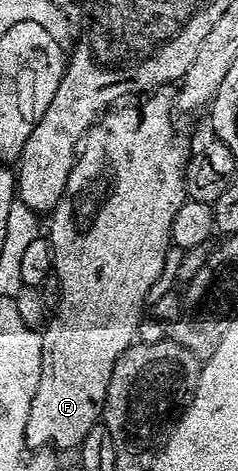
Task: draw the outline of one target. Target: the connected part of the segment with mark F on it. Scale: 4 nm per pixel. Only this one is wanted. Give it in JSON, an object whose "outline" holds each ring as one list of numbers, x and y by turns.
{"outline":[[153,92,144,99,141,106,141,114,129,104,121,104,101,115,94,122,87,133,74,157,73,167,67,176,65,191,61,199,54,204,49,218,49,231,47,237,53,249,53,274,61,285,61,299,57,305,53,318,46,324,41,334,41,375,39,376,39,388,35,388,35,400,31,400,31,412,27,415,27,432,25,433,25,445,30,451,56,448,58,451,80,447,81,442,91,432,94,425,99,422,105,409,105,397,107,388,111,384,111,372,123,356,128,346,134,345,137,338,137,329,141,323,141,315,146,309,148,293,152,285,160,278,163,272,164,257,171,245,171,223,175,220,175,212,186,202,185,196,185,164,189,160,189,152,186,143,173,138,173,126,169,123,169,117,175,114,175,106,165,92]]}

